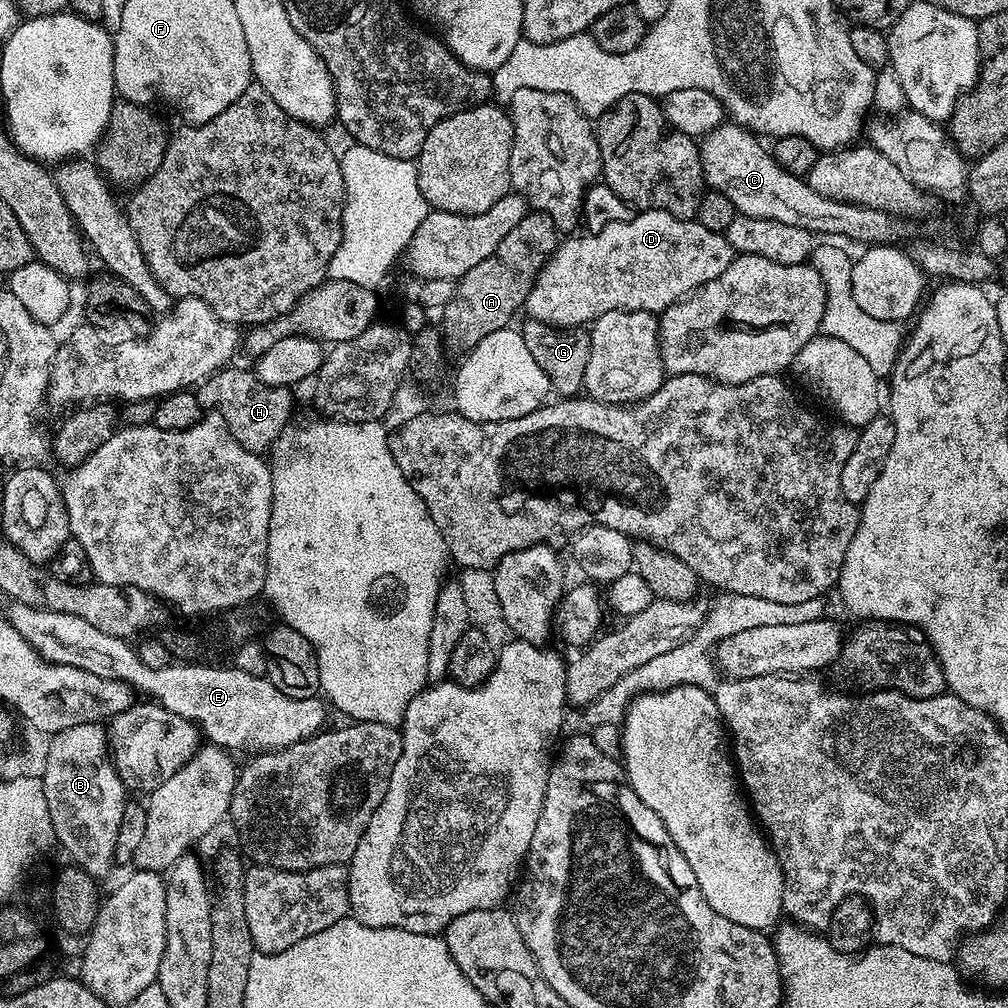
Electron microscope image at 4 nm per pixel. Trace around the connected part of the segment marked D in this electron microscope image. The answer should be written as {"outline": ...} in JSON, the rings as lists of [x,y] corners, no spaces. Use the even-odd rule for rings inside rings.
{"outline":[[[643,209],[629,221],[610,221],[602,230],[580,235],[572,234],[561,239],[538,274],[523,307],[531,319],[553,324],[556,328],[575,328],[591,325],[602,314],[610,314],[614,310],[659,314],[680,299],[692,295],[706,282],[718,278],[736,257],[723,233],[710,231],[695,219],[678,219],[668,211]]]}

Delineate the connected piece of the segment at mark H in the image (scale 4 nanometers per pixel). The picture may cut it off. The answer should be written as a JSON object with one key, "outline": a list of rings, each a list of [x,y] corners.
{"outline":[[[225,366],[219,372],[208,377],[203,384],[199,385],[198,395],[200,397],[201,409],[208,412],[222,414],[222,422],[230,430],[230,434],[239,444],[246,446],[251,452],[267,453],[272,444],[282,434],[282,430],[288,427],[292,416],[292,388],[279,388],[278,386],[266,386],[256,377],[255,371],[243,372],[237,366]]]}

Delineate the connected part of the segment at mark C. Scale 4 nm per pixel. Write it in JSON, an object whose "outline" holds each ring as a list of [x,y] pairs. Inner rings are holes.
{"outline":[[[723,122],[699,141],[700,161],[707,187],[724,194],[739,215],[770,218],[774,222],[786,222],[786,226],[802,226],[802,230],[820,238],[845,236],[848,240],[857,240],[861,246],[899,245],[900,240],[911,234],[912,228],[908,225],[911,223],[903,216],[815,193],[807,179],[780,167],[771,151],[759,142],[747,128],[741,128],[735,122]]]}

